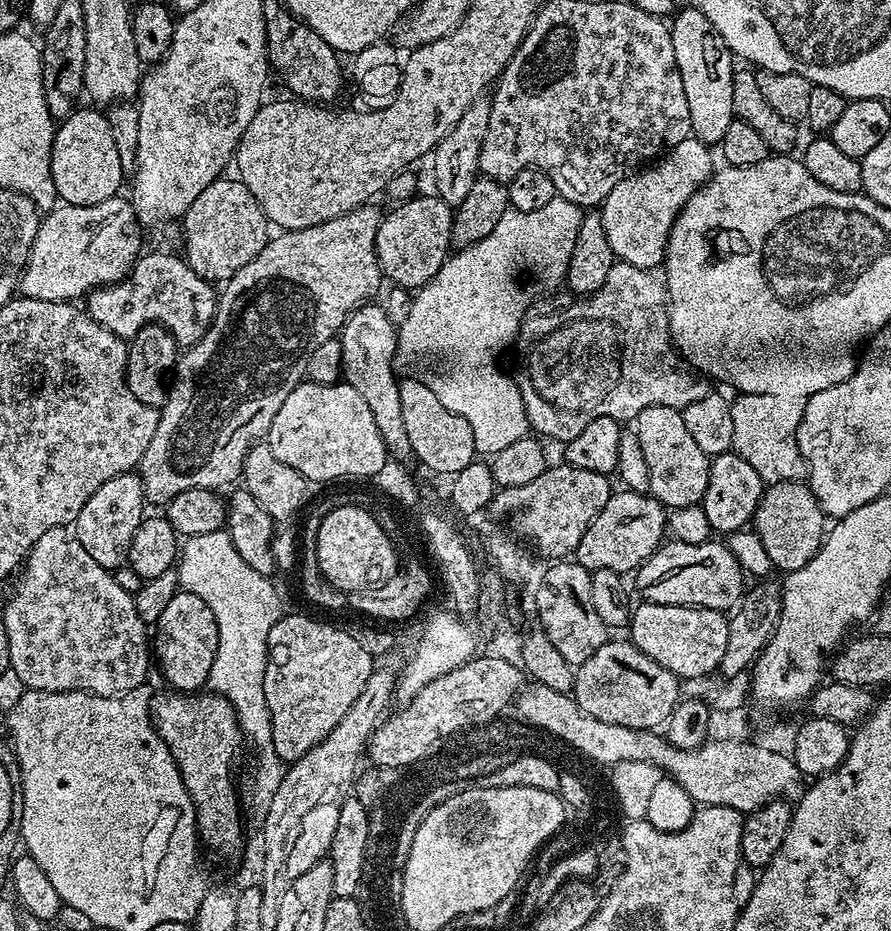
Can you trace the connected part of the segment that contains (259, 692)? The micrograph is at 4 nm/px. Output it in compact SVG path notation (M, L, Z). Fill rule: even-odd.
M227 531L189 536L179 549L179 587L190 594L198 594L198 598L210 606L214 622L218 622L218 650L210 666L207 687L234 706L245 741L250 742L252 773L248 776L248 785L245 788L243 785L242 800L256 822L266 818L286 771L285 761L281 760L278 750L274 750L272 719L270 706L266 706L264 685L270 630L282 615L280 596L272 583L269 577L246 566L242 554L234 550L234 542Z

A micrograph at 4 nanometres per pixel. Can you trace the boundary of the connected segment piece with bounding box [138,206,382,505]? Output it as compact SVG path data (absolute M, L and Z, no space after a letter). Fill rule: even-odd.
M361 206L342 214L338 218L330 218L328 222L322 222L318 226L310 226L303 230L293 232L284 230L279 234L273 235L268 241L268 245L258 253L238 274L234 274L223 285L216 302L216 313L212 319L212 325L206 330L204 337L197 344L191 345L188 352L179 357L176 361L174 375L170 380L168 396L164 399L162 407L159 409L160 421L158 430L154 430L154 438L150 438L150 446L146 446L146 454L142 454L138 465L138 475L147 503L167 505L174 498L174 494L182 494L182 490L194 490L195 488L210 488L213 490L223 489L223 484L235 485L241 479L244 470L244 459L252 448L252 445L263 441L270 430L270 422L274 422L274 414L282 410L282 402L286 402L286 394L294 390L296 385L305 379L308 371L308 359L322 342L333 339L339 333L340 327L353 310L362 304L369 303L372 296L382 285L382 273L378 254L376 253L376 239L378 238L378 226L382 219L381 209L372 208L373 206ZM248 296L249 304L245 306L244 313L240 316L240 299Z

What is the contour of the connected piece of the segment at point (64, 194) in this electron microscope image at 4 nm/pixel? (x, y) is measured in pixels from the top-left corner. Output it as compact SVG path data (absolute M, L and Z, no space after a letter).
M77 107L66 119L59 121L52 134L50 170L57 197L65 204L94 206L98 202L106 202L106 198L121 191L120 183L126 180L122 158L118 158L118 145L114 142L114 130L107 115L92 108Z

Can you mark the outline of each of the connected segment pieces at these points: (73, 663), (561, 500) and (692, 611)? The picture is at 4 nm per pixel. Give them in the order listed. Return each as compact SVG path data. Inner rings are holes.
M67 527L51 528L34 542L34 546L28 552L28 559L22 565L24 577L20 580L20 585L16 588L16 593L8 600L8 605L4 608L2 622L6 626L6 638L10 638L10 662L12 663L10 672L14 677L24 683L25 689L33 692L88 692L91 696L121 696L130 690L141 687L148 676L148 652L150 656L150 632L146 627L144 619L138 614L136 609L136 597L133 593L127 592L118 586L113 573L107 568L98 566L90 554L86 554L86 546L78 542L75 531Z
M563 462L557 464L557 468L545 468L542 474L538 474L538 478L534 478L534 482L526 482L526 486L500 488L492 497L490 508L500 516L512 516L512 524L516 527L517 534L525 536L542 555L552 556L548 558L568 558L575 553L578 542L582 542L586 526L590 526L598 510L602 510L602 506L606 506L606 502L612 497L614 485L608 476L594 474L594 470L578 470Z
M640 602L632 609L626 632L633 646L646 657L685 681L711 676L719 669L726 649L728 621L725 613L709 608Z

